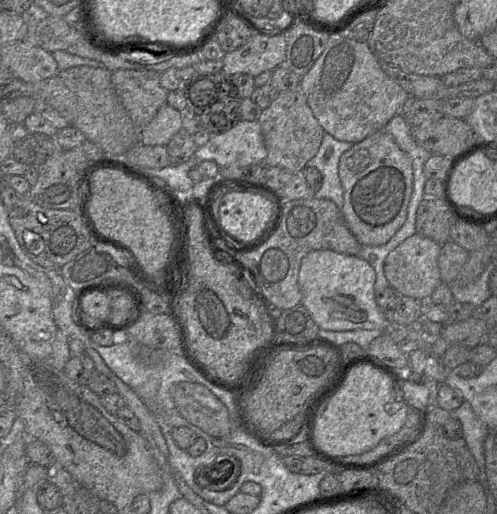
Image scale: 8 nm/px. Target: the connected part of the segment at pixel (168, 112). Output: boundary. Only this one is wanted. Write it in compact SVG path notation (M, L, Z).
M165 104L160 107L155 117L139 130L139 143L166 146L181 129L181 112Z

